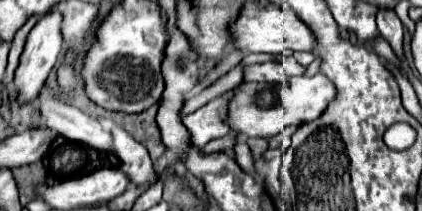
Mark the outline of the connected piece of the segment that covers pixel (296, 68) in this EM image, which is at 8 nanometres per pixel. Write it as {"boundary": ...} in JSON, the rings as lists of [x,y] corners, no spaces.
{"boundary":[[[283,57],[283,61],[279,61],[279,63],[283,65],[283,69],[285,69],[285,73],[287,73],[289,77],[305,75],[305,71],[307,71],[307,67],[303,67],[301,63],[297,63],[293,57]]]}

